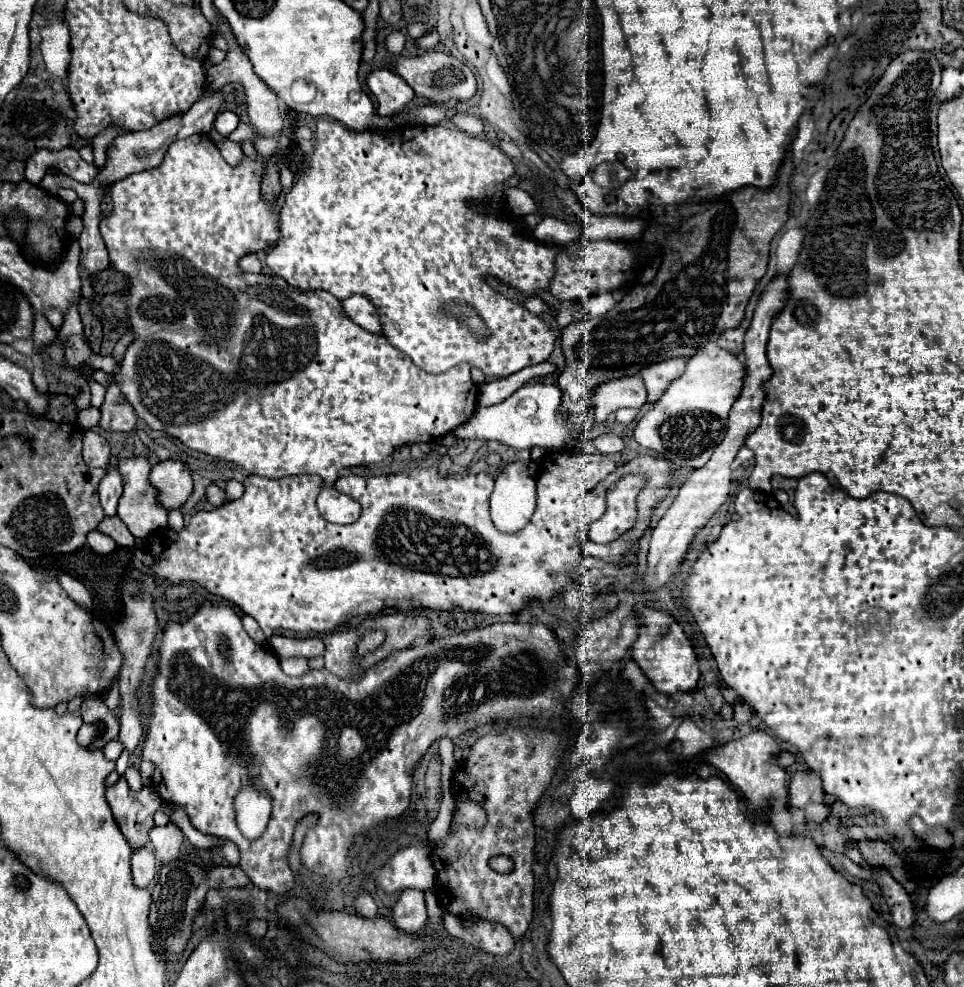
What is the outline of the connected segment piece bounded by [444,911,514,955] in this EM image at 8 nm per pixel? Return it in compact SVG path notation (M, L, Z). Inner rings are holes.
M446 911L444 913L444 925L452 937L464 939L466 943L472 943L474 947L480 947L492 955L508 955L514 949L512 933L500 923L480 921L474 925L476 931L472 931L472 927L470 929L466 929L466 927L456 929L456 917Z

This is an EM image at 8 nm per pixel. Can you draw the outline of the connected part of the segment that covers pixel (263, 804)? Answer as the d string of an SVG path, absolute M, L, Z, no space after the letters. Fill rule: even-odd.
M248 785L238 791L234 799L234 807L236 807L236 825L240 833L250 841L258 839L264 833L266 823L270 819L272 797L266 795L264 789L258 789L256 785Z

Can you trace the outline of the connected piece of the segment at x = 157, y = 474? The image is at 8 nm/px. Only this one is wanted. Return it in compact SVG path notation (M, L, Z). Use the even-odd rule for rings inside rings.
M160 461L150 473L152 485L160 491L160 503L166 509L178 509L192 493L192 471L182 461Z

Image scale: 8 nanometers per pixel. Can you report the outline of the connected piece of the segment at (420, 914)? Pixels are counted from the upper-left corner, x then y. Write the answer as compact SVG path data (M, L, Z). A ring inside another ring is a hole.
M406 889L402 891L398 903L394 905L394 925L400 931L414 933L428 921L428 911L424 903L424 891Z

